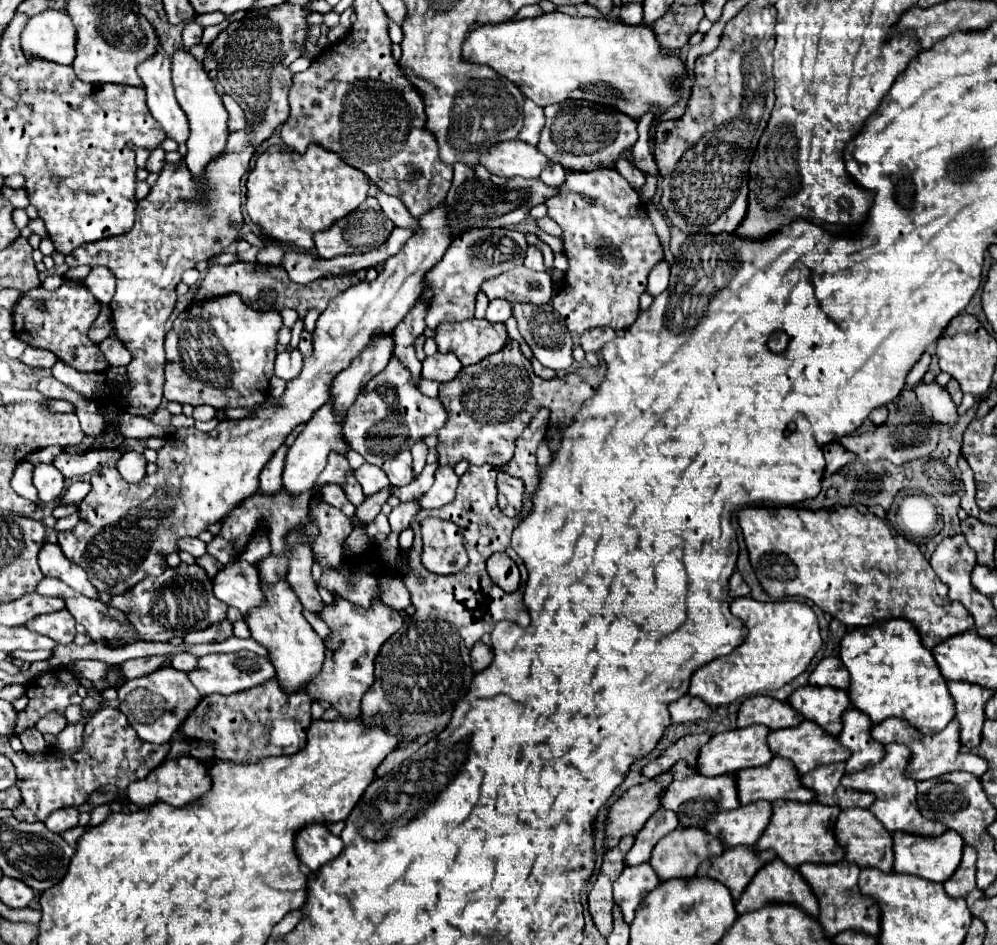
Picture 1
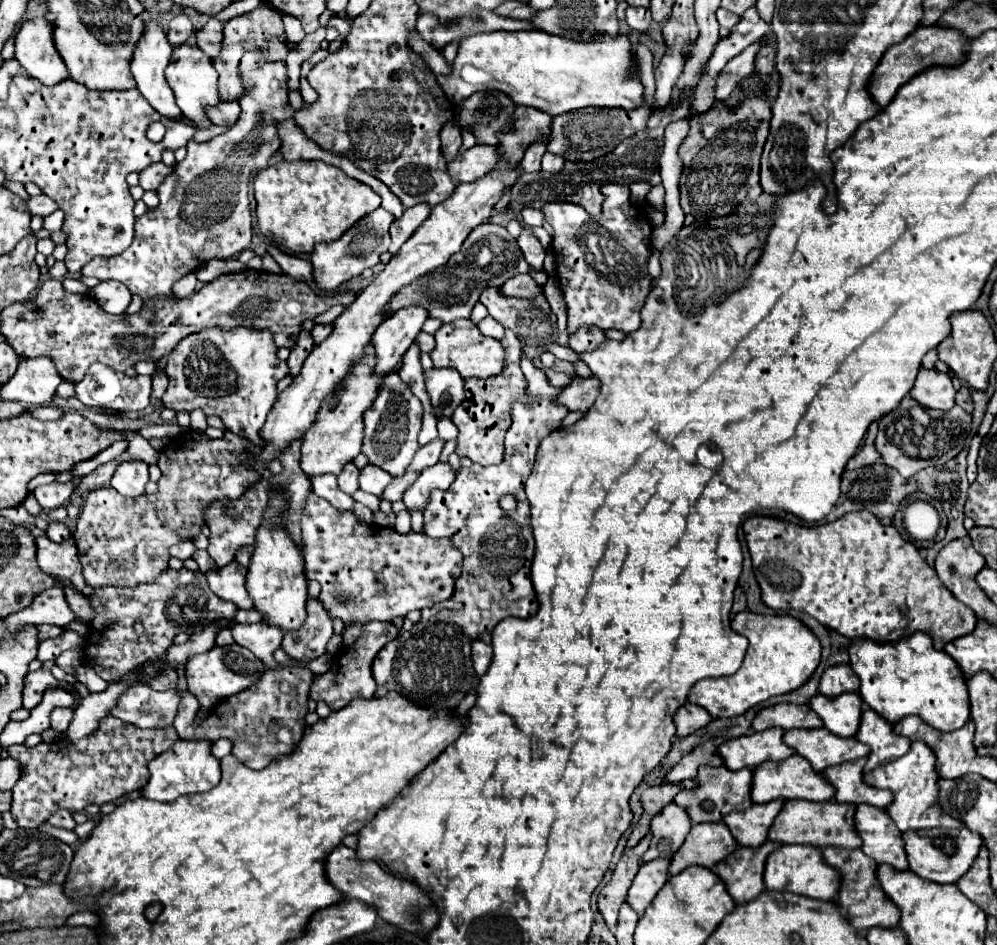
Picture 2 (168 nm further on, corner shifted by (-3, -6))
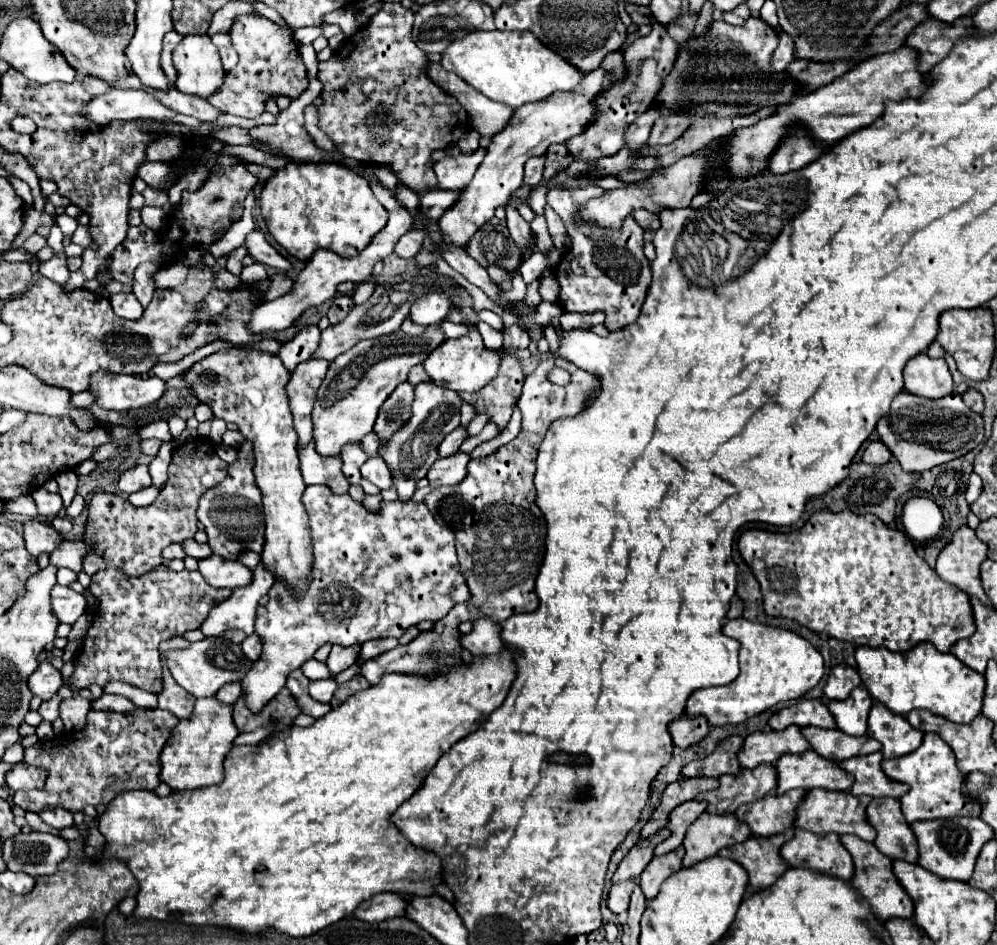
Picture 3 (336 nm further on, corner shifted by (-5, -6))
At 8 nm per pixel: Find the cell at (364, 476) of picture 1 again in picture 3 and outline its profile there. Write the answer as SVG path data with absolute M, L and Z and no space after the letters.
M369 458L363 466L361 466L361 474L363 478L367 478L369 482L373 482L375 486L379 486L381 490L383 488L389 488L393 484L393 478L391 478L391 472L389 468L385 468L385 462L381 458Z

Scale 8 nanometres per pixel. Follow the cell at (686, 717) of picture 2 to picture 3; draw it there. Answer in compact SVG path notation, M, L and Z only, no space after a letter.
M681 716L673 724L669 724L669 734L673 738L673 744L679 748L689 748L697 742L701 742L709 732L709 724L701 720L701 716Z

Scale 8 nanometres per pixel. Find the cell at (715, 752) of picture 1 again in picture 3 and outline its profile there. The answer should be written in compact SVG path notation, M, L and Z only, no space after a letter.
M789 726L781 732L753 732L745 738L743 750L739 752L739 762L743 768L755 768L761 762L777 762L781 754L805 752L809 742L803 738L799 726Z

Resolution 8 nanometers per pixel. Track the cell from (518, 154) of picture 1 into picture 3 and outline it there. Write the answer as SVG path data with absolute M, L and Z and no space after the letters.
M483 148L465 156L445 156L433 164L433 172L437 176L439 190L461 190L473 178L477 166L483 160Z

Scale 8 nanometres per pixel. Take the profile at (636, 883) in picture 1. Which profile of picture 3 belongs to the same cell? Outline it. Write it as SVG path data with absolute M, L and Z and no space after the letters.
M679 846L677 850L663 854L663 856L655 856L649 866L645 868L645 872L641 874L641 888L647 896L647 900L653 900L659 894L661 884L681 868L681 860L685 856L685 848Z

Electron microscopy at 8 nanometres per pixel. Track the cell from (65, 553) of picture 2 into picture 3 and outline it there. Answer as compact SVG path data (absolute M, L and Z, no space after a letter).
M29 520L23 524L25 528L25 534L23 534L23 540L27 544L27 550L33 554L33 556L39 556L41 552L53 552L61 542L63 542L63 536L55 532L53 526L49 524L43 524L43 522L37 522L37 520Z

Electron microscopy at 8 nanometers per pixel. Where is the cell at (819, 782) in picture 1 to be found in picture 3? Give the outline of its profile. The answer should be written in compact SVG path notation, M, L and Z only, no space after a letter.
M875 752L869 756L855 756L839 764L843 770L855 776L855 784L851 788L853 796L867 794L873 798L881 798L881 796L901 798L907 792L909 788L907 784L887 778L887 774L881 768L881 760L883 760L883 754Z

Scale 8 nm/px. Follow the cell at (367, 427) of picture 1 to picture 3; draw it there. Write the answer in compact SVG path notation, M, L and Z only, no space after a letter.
M409 382L399 384L393 390L393 394L383 402L375 428L373 428L379 434L381 442L389 440L389 436L393 436L393 432L397 432L397 428L401 428L401 424L405 424L405 420L409 418L411 402L413 402L413 386Z

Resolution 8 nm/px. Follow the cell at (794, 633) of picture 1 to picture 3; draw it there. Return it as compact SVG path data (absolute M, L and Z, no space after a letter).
M735 618L725 622L723 634L739 642L741 674L727 686L693 692L685 708L689 716L705 716L711 726L739 724L777 704L801 698L823 678L823 656L805 638L791 630Z

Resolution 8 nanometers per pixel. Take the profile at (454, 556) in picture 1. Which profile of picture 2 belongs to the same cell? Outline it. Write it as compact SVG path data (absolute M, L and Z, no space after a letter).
M315 494L303 508L301 530L305 546L305 574L309 580L317 580L321 584L319 600L331 612L331 618L341 618L345 624L359 620L391 622L395 616L405 616L411 610L421 610L447 600L463 570L463 556L449 538L433 540L423 532L409 532L407 536L401 536L393 528L363 524L353 512L339 512Z

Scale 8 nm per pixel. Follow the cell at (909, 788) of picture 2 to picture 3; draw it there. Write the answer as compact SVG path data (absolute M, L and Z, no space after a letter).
M929 732L923 738L923 744L901 758L891 758L883 760L883 770L889 778L897 782L909 784L909 792L901 798L903 814L907 822L911 824L913 820L933 820L933 818L953 818L953 816L979 816L981 814L981 804L977 800L971 800L963 796L961 786L967 780L967 774L959 772L955 754L951 748L935 734Z

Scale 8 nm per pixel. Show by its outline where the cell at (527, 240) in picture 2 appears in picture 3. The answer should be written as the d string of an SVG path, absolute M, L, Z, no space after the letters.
M507 204L505 206L505 212L507 212L507 228L509 228L509 234L511 238L515 240L515 244L525 250L525 248L533 248L533 230L529 228L529 222L521 220L517 208L513 204Z

